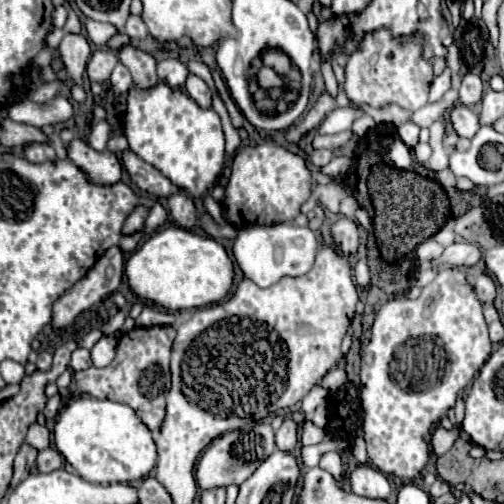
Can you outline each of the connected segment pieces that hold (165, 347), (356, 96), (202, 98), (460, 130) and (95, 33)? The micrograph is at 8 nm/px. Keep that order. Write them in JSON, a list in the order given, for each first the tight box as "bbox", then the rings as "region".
[{"bbox":[75,327,175,433],"region":[[[157,327],[157,329],[131,329],[121,335],[117,345],[115,359],[103,367],[89,367],[87,371],[75,373],[75,387],[79,393],[87,393],[97,399],[109,399],[117,403],[129,405],[139,419],[149,427],[149,431],[157,433],[165,419],[165,397],[171,389],[171,371],[169,357],[171,345],[175,341],[175,327]]]},{"bbox":[345,31,433,111],"region":[[[377,31],[375,35],[367,35],[359,49],[353,51],[345,67],[345,77],[345,91],[349,107],[353,109],[383,109],[399,105],[401,109],[415,111],[427,103],[433,71],[431,63],[419,59],[419,47],[415,47],[415,43],[395,43],[387,31]]]},{"bbox":[185,75,211,107],"region":[[[189,75],[185,83],[185,91],[187,95],[191,95],[191,99],[195,99],[195,103],[199,103],[199,107],[211,107],[211,91],[201,77]]]},{"bbox":[449,101,479,137],"region":[[[461,101],[453,103],[453,107],[449,111],[449,121],[451,121],[453,129],[457,131],[457,135],[461,135],[461,137],[471,137],[479,129],[477,113],[471,111],[469,107],[465,107]]]},{"bbox":[85,19,117,45],"region":[[[87,19],[85,29],[87,29],[89,39],[95,45],[105,45],[117,33],[117,29],[111,23],[101,23],[101,21],[93,21],[93,19]]]}]

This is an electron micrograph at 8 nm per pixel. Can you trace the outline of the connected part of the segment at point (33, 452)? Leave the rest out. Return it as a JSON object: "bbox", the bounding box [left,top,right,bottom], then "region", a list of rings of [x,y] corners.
{"bbox":[11,443,37,485],"region":[[[23,443],[17,457],[15,457],[15,475],[13,475],[11,485],[23,481],[33,471],[31,467],[35,467],[35,459],[37,459],[37,449],[31,447],[29,443]]]}

